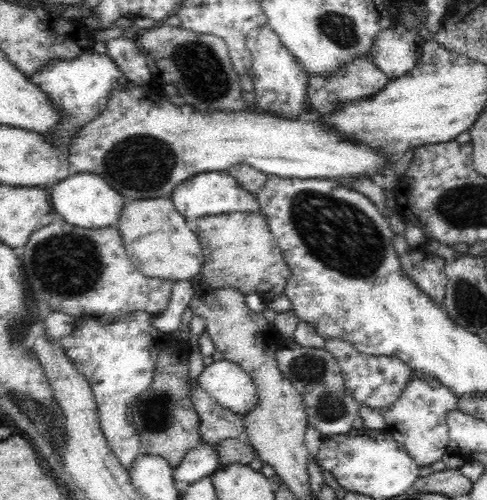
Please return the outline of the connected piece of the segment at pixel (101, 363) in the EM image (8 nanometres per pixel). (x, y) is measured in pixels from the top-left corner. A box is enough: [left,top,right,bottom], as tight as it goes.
[61,311,166,470]

